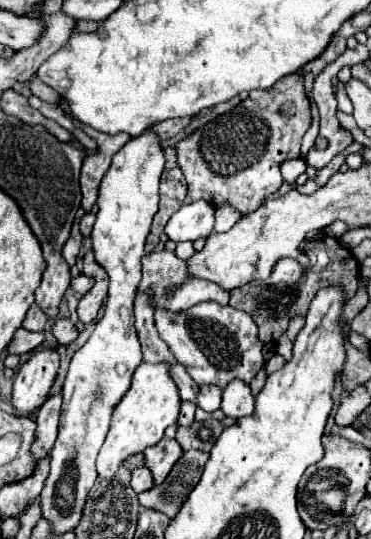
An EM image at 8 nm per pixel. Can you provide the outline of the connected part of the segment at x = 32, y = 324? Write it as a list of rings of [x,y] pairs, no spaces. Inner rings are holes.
[[[33,305],[31,309],[29,309],[29,313],[27,313],[27,317],[25,317],[25,321],[23,321],[23,329],[29,329],[29,331],[43,331],[45,329],[45,325],[47,325],[47,315],[37,307],[37,305]]]

